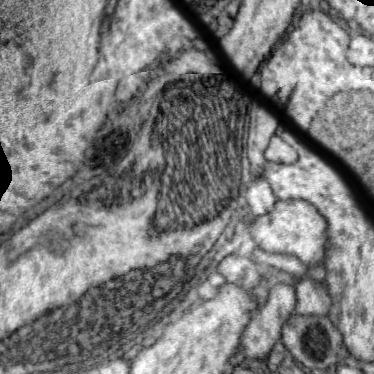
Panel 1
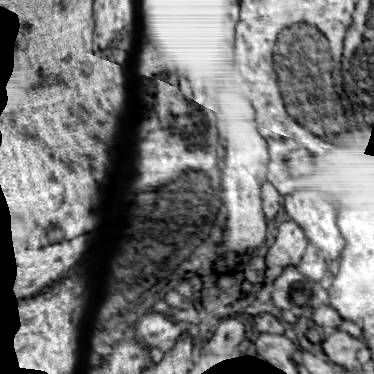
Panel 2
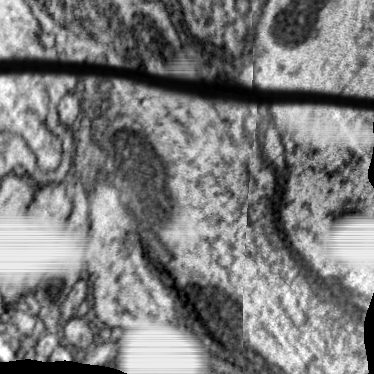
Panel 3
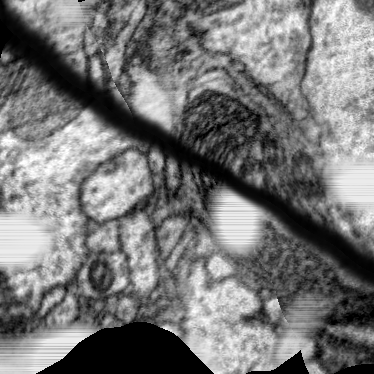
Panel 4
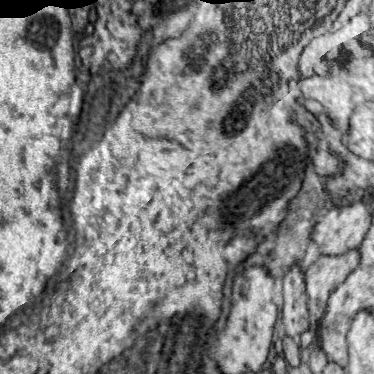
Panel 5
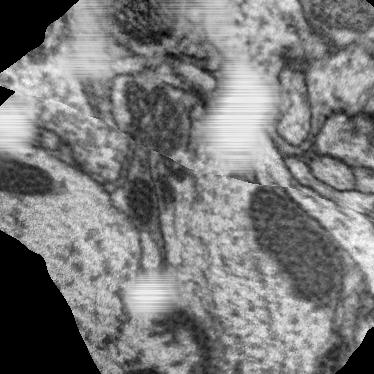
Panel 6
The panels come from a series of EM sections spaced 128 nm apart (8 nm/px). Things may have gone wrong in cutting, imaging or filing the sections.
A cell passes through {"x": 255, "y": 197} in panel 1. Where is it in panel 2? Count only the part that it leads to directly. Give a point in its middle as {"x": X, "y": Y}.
{"x": 272, "y": 200}

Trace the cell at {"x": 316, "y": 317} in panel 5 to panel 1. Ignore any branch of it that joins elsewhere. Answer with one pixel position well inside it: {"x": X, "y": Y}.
{"x": 309, "y": 298}

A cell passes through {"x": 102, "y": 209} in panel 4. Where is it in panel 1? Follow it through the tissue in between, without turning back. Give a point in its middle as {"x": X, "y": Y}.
{"x": 291, "y": 226}

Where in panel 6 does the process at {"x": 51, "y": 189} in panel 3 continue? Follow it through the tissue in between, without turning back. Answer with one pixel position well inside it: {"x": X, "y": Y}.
{"x": 337, "y": 175}

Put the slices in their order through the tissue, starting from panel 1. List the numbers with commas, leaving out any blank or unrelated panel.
1, 4, 2, 6, 3, 5

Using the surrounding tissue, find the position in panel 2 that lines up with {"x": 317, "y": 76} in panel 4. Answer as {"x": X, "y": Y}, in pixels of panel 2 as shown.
{"x": 87, "y": 13}

